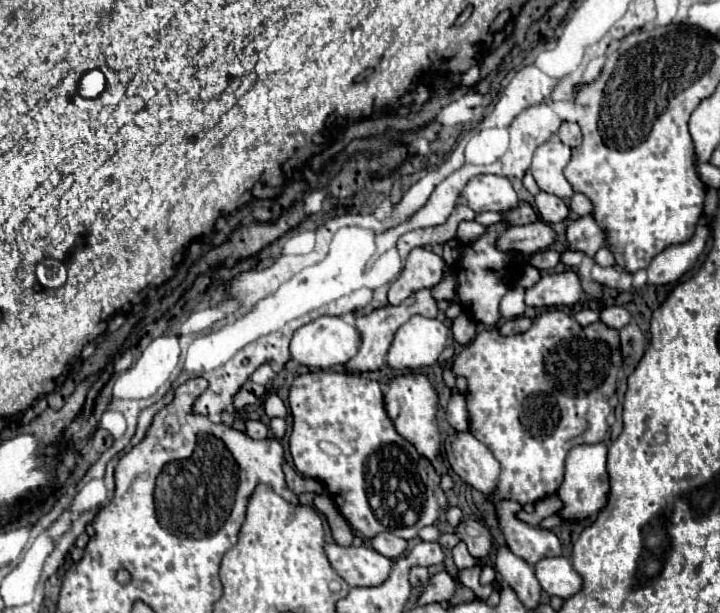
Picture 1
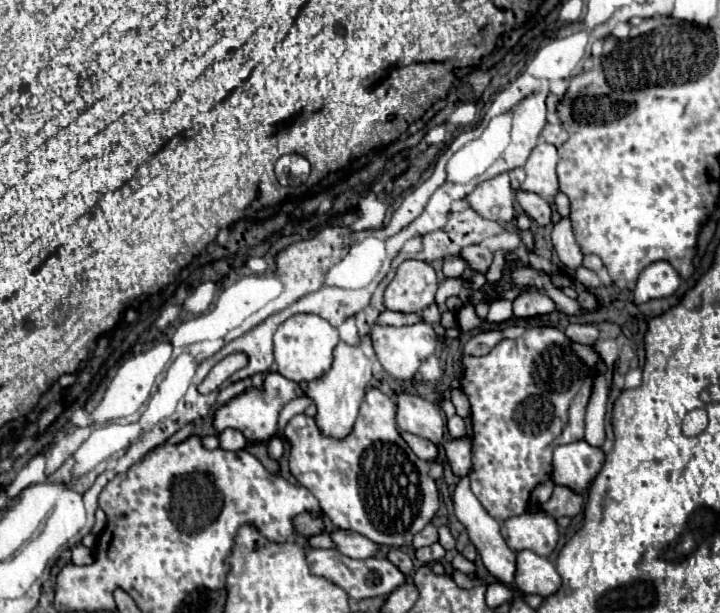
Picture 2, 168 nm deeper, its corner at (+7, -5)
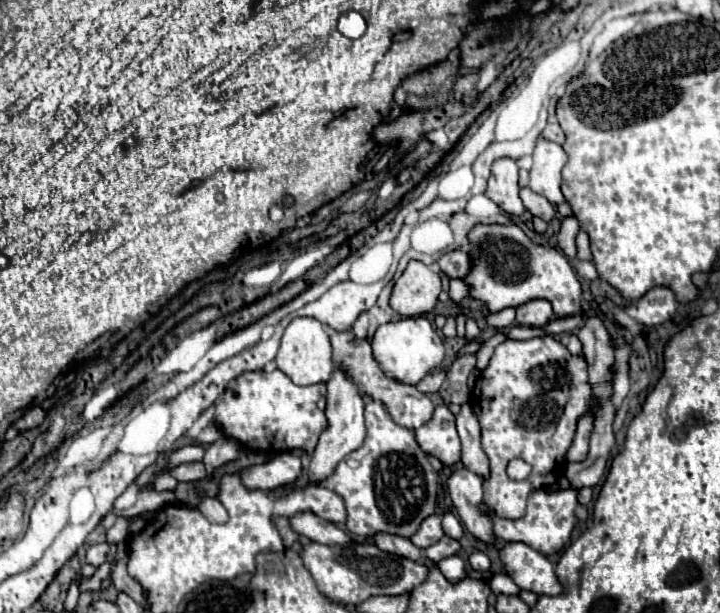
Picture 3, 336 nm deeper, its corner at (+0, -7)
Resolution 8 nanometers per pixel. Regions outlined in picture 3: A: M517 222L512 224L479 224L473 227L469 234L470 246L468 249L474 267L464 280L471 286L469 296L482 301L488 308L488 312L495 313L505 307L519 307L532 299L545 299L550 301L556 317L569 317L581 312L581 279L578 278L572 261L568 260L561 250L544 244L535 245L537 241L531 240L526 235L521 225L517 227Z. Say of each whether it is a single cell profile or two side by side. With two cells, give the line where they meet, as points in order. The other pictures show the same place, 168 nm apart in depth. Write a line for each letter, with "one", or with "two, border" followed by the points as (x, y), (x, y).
A: one

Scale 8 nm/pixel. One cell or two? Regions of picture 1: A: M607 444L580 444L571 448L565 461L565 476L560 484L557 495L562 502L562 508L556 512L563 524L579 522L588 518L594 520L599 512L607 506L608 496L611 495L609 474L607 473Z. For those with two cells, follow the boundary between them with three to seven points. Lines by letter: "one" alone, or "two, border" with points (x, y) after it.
A: one

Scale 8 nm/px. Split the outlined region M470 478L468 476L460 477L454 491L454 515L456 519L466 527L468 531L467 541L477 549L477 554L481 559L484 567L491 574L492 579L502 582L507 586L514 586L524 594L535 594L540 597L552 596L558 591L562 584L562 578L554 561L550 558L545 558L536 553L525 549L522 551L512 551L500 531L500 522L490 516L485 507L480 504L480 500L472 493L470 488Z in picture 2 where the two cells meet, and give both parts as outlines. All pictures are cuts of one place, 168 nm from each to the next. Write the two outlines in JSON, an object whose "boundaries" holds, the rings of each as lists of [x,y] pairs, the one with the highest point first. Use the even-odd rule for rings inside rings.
{"boundaries":[[[[468,476],[460,477],[455,487],[451,489],[454,491],[454,497],[452,497],[454,499],[454,515],[466,527],[466,531],[468,531],[466,539],[477,549],[477,554],[482,558],[481,561],[491,574],[492,579],[512,587],[516,572],[516,552],[506,545],[500,531],[501,523],[490,516],[485,507],[480,504],[480,500],[472,493],[469,479]]],[[[525,549],[516,552],[516,572],[513,586],[524,594],[552,596],[562,584],[554,561]]]]}

